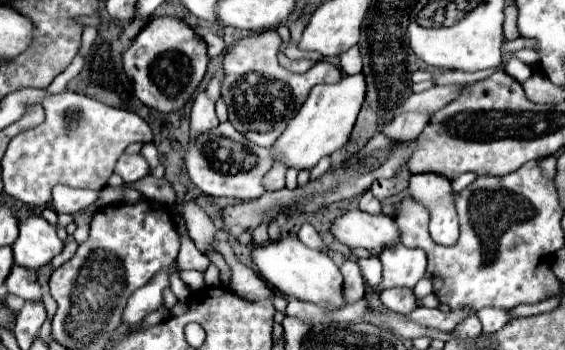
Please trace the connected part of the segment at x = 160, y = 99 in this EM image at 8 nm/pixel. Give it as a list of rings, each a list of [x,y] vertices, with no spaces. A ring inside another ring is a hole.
[[[162,16],[148,22],[124,52],[124,72],[132,80],[134,94],[144,106],[168,114],[184,108],[192,100],[192,94],[206,74],[208,60],[204,40],[200,36],[196,38],[188,24],[178,18]]]

